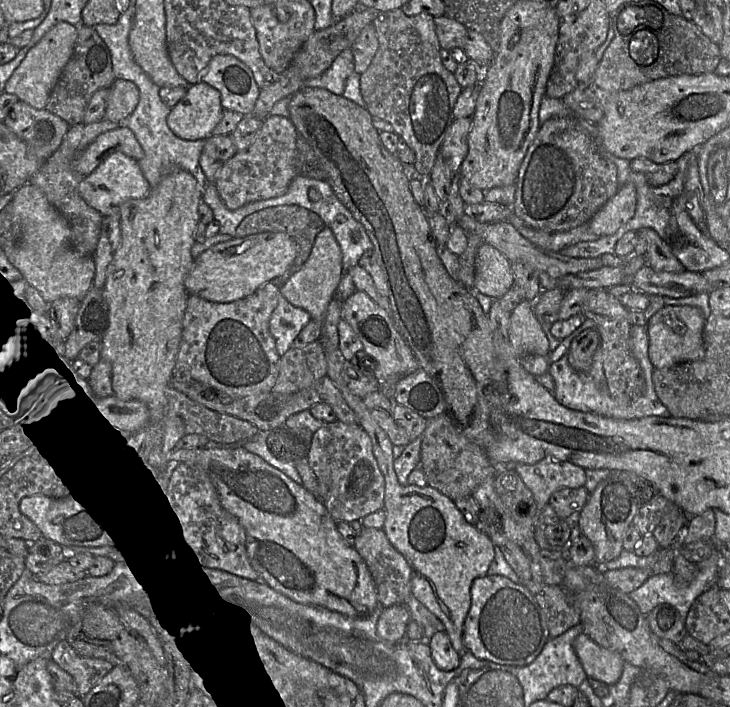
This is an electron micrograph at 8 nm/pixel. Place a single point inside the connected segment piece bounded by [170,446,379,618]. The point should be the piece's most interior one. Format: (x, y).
(292, 542)

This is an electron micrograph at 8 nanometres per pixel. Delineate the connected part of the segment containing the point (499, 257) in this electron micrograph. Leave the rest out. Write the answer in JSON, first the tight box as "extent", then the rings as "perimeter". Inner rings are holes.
{"extent":[473,242,514,299],"perimeter":[[[484,242],[476,255],[473,291],[500,299],[514,284],[512,263],[497,248]]]}

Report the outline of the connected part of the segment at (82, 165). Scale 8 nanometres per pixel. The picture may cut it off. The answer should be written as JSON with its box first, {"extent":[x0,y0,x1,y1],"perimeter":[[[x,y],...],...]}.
{"extent":[74,126,144,177],"perimeter":[[[120,126],[99,135],[89,144],[74,160],[74,169],[86,177],[114,152],[122,152],[137,161],[144,157],[134,133],[128,127]]]}

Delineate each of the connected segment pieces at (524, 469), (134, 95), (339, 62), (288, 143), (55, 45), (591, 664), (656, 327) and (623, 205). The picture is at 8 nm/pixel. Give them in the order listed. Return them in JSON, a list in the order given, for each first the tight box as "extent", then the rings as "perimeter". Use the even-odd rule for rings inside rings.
[{"extent":[514,459,586,527],"perimeter":[[[545,459],[535,464],[516,464],[514,470],[534,496],[537,506],[535,527],[541,525],[539,513],[554,492],[583,487],[586,482],[585,469],[567,461]]]},{"extent":[104,79,139,122],"perimeter":[[[116,79],[110,87],[104,119],[119,122],[129,117],[139,102],[139,89],[129,80]]]},{"extent":[302,47,354,95],"perimeter":[[[352,47],[342,51],[331,66],[321,75],[303,81],[302,88],[324,88],[336,95],[342,95],[346,79],[354,72]]]},{"extent":[213,115,298,210],"perimeter":[[[268,115],[263,119],[261,128],[256,133],[252,143],[244,150],[237,151],[217,172],[213,184],[229,210],[238,209],[248,203],[266,200],[283,195],[293,178],[297,175],[295,169],[296,142],[298,133],[288,117]]]},{"extent":[4,21,77,109],"perimeter":[[[65,21],[58,22],[28,51],[6,82],[4,91],[16,95],[19,100],[35,109],[44,109],[62,70],[74,52],[77,36],[77,26]]]},{"extent":[573,632,625,685],"perimeter":[[[584,632],[574,639],[573,648],[589,678],[607,685],[618,682],[625,663],[619,653],[601,647]]]},{"extent":[646,306,706,369],"perimeter":[[[664,306],[646,325],[649,360],[655,369],[701,360],[705,356],[703,330],[706,324],[702,311],[694,306]]]},{"extent":[587,183,637,236],"perimeter":[[[626,183],[587,223],[591,232],[599,236],[614,234],[635,214],[637,191],[633,183]]]}]

